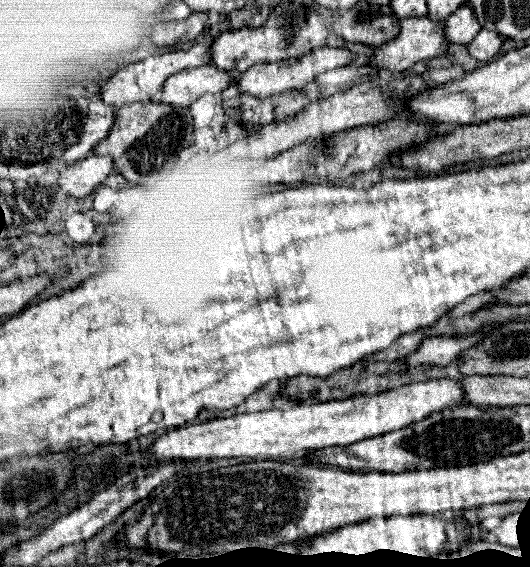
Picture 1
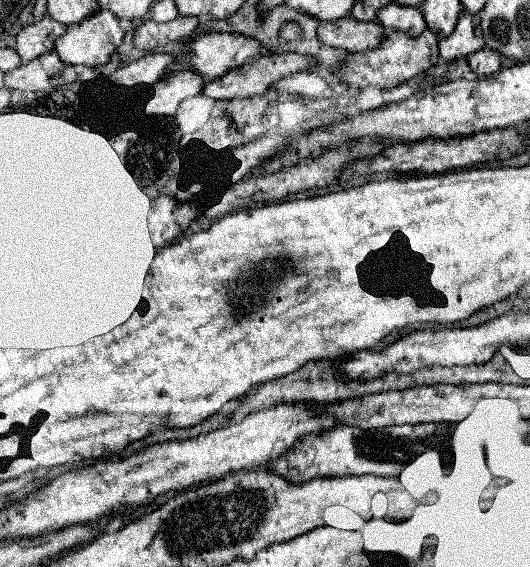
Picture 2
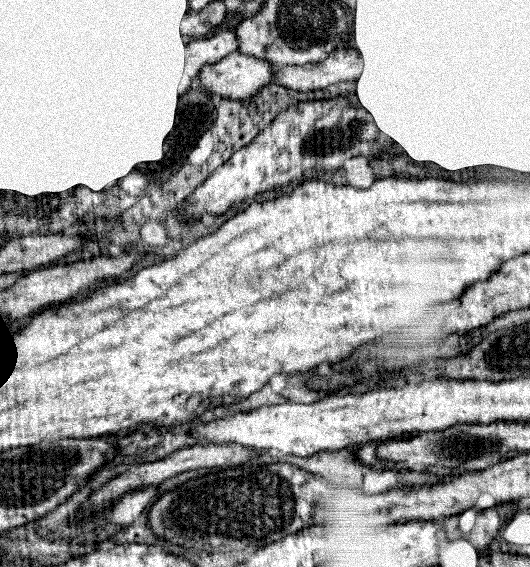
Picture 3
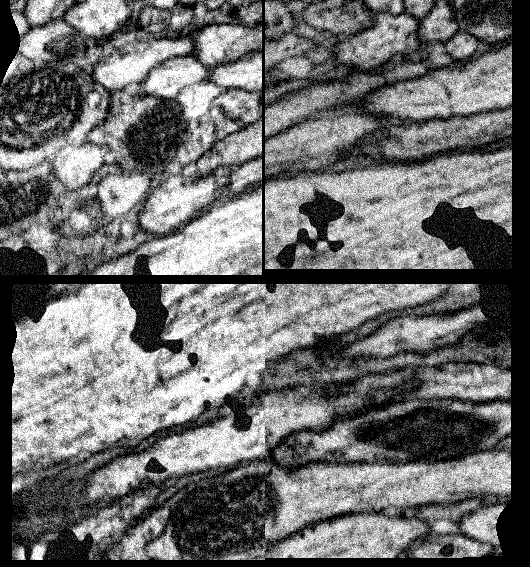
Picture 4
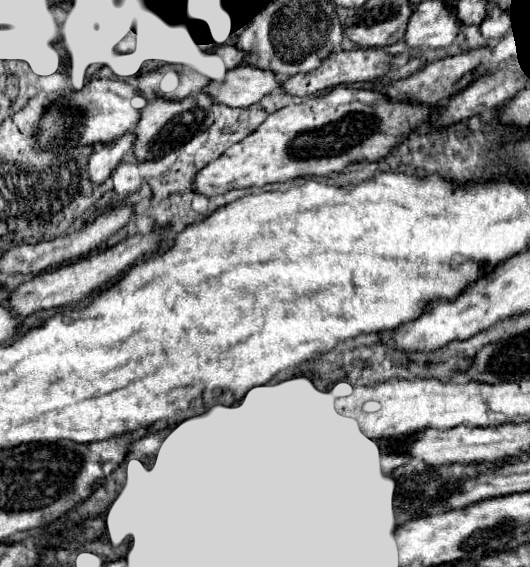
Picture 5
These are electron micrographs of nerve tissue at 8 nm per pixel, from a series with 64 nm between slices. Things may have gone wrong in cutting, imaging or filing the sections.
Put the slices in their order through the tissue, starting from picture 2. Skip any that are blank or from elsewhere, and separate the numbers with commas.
2, 4, 1, 3, 5

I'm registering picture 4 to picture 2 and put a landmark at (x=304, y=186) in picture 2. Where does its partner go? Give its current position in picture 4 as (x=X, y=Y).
(x=286, y=168)

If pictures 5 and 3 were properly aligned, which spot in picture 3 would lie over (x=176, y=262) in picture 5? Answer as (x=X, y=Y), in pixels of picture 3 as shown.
(x=190, y=273)

